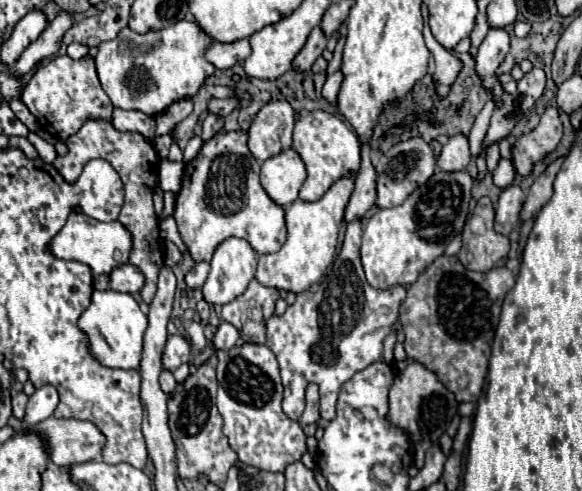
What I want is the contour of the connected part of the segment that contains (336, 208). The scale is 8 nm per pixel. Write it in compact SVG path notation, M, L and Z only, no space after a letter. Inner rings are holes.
M348 172L342 178L338 178L320 200L314 200L314 202L294 200L286 208L288 238L278 252L258 256L256 278L260 280L260 284L300 294L322 278L326 268L334 262L338 230L340 230L340 224L344 218L344 208L354 190L356 176L358 176L358 172Z

